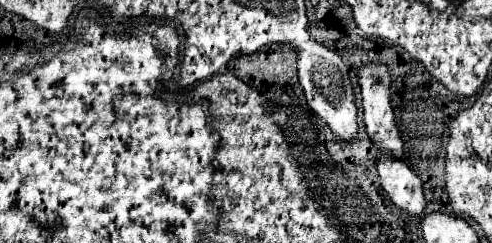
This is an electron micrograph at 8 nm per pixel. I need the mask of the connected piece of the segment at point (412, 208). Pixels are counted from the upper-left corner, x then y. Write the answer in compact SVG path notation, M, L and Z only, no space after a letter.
M381 157L377 161L377 171L381 187L393 205L403 209L409 217L417 217L425 211L427 201L423 195L423 181L413 175L405 161L391 161L391 157Z

